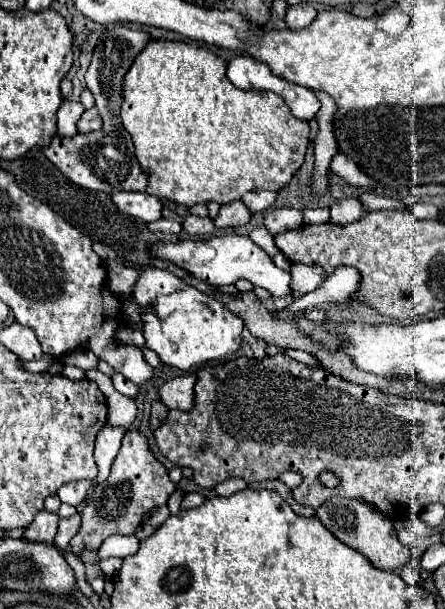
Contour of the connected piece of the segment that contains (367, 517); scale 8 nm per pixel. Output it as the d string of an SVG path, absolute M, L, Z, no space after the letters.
M331 498L317 510L317 518L323 522L323 526L335 538L339 538L343 544L351 546L353 550L361 552L375 568L397 572L411 558L409 550L397 540L393 522L389 518L379 516L379 512L369 504L363 504L363 502L351 500L351 498Z

